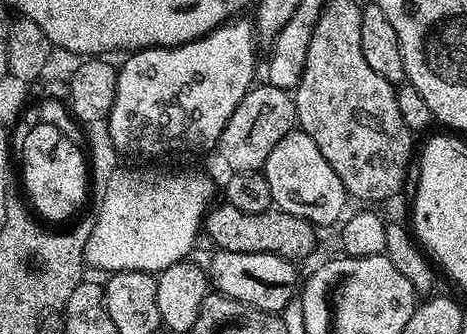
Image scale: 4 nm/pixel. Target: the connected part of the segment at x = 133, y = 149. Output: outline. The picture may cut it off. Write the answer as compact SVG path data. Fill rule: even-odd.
M234 16L194 42L132 51L117 71L115 104L108 117L118 155L157 158L168 150L216 147L231 112L254 85L257 46L252 21Z

